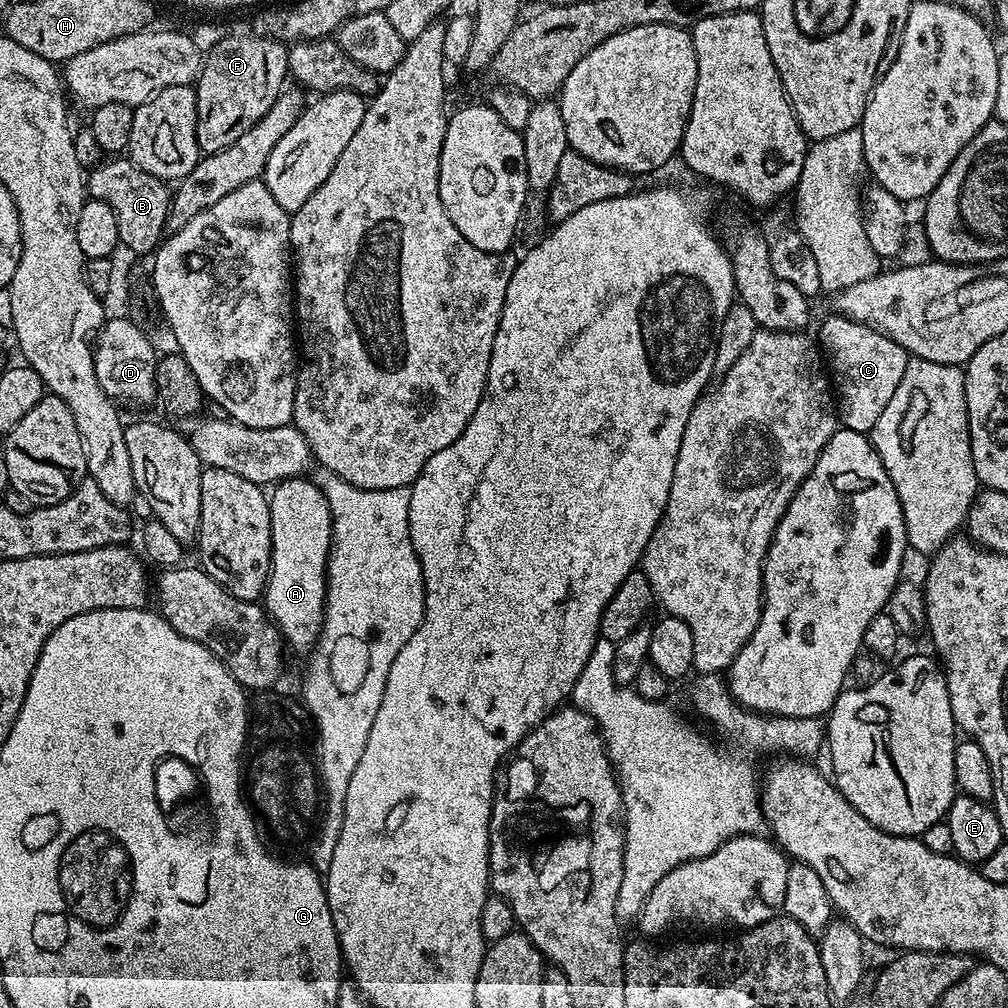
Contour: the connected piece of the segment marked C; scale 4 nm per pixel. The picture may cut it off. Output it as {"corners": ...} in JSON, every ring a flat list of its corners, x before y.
{"corners":[[829,315,829,320,820,328,818,344,826,357,830,383,838,397,838,420,841,425,855,432,871,433,882,410,894,398,898,382,910,359,908,351,889,336,884,336,865,324,855,324,845,316]]}

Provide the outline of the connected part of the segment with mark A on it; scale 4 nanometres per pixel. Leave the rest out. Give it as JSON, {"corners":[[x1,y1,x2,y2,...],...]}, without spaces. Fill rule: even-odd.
{"corners":[[284,479,271,489,270,530,272,569,264,588,262,607,280,629,285,645,307,653,324,627,324,599,328,593,328,552,332,549,330,506,311,479]]}

